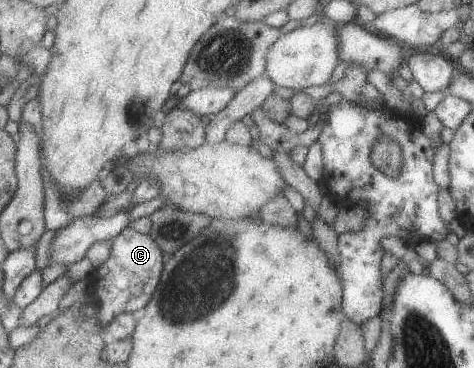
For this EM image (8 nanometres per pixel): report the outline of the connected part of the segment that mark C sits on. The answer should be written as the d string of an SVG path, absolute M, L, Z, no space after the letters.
M130 226L115 238L112 257L98 268L98 281L94 285L102 325L108 327L122 313L136 313L147 308L162 285L166 263L163 247L152 234L136 231Z

